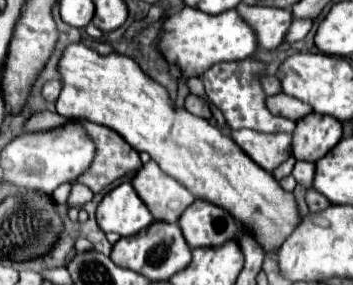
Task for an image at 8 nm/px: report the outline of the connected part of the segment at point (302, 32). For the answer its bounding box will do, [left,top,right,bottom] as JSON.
[287,17,313,43]

